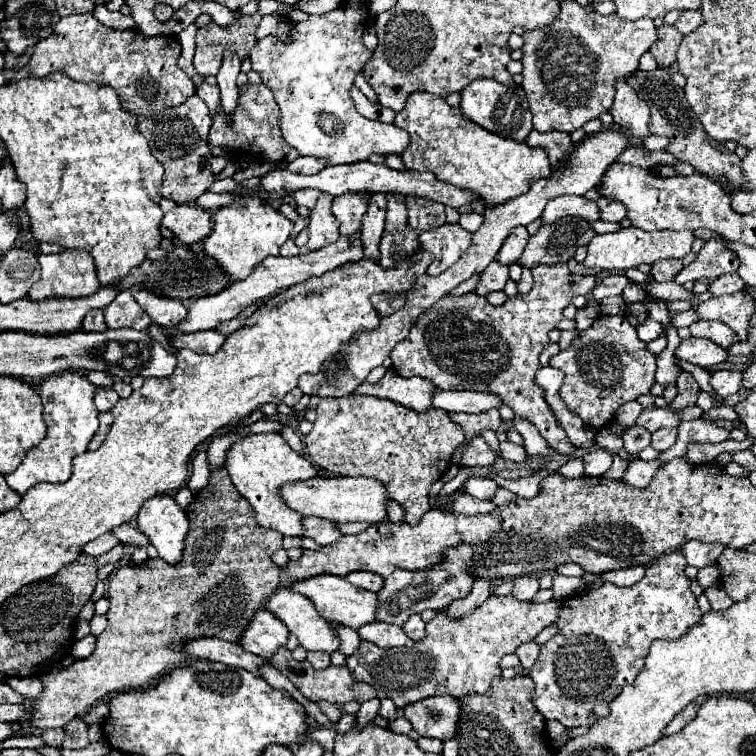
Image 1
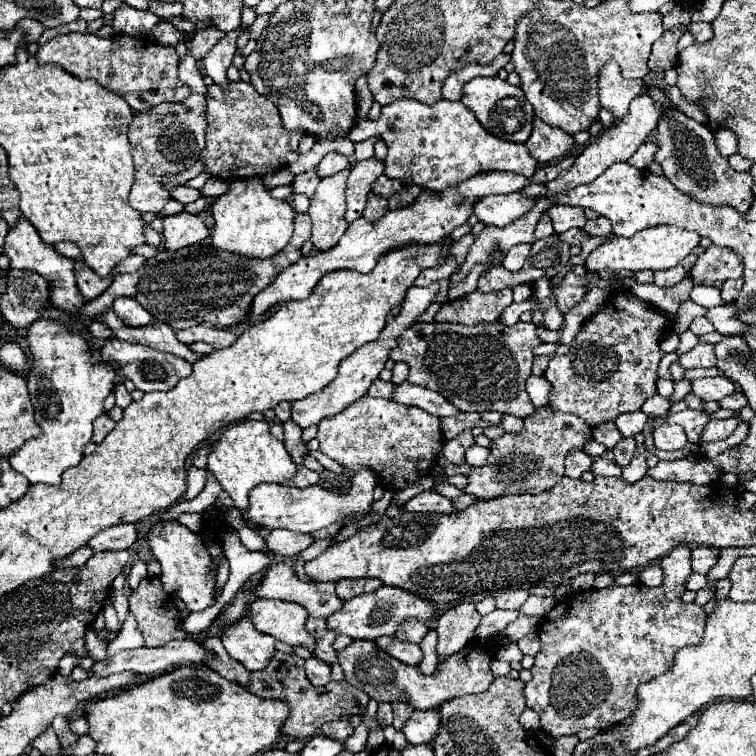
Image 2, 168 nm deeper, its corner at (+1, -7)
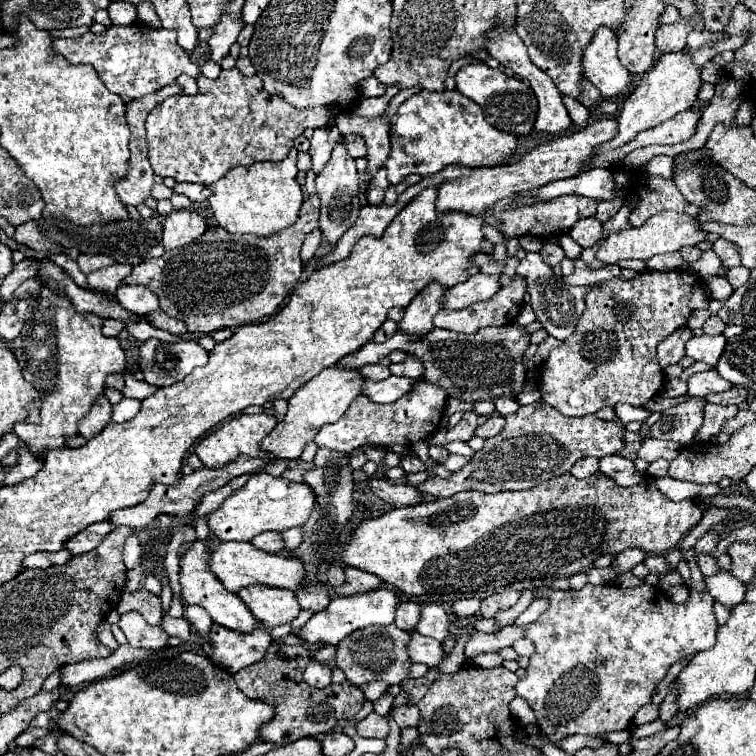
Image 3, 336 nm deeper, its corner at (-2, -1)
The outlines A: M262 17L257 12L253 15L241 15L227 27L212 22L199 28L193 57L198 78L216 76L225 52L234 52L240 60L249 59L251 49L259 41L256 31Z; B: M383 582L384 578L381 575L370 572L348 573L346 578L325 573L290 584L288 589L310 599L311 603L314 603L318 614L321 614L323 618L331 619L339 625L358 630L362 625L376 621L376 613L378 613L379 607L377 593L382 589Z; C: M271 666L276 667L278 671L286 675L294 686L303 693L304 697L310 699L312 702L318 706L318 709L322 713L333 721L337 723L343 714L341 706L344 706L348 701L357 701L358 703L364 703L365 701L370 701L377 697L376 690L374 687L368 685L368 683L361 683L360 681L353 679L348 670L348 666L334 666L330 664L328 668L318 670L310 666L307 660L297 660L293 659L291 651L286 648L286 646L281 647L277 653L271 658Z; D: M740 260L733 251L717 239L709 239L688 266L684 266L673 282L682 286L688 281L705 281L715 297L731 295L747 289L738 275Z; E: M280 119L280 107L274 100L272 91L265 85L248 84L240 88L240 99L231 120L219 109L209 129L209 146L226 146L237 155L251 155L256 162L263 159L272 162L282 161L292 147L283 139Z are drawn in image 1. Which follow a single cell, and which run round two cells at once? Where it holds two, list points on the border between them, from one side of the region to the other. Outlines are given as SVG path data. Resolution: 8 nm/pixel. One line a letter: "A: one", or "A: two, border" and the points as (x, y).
A: one
B: two, border (344, 578), (359, 588), (372, 590), (376, 593)
C: two, border (316, 702), (324, 699), (341, 705)
D: two, border (736, 272), (732, 271), (722, 274), (708, 283)
E: one

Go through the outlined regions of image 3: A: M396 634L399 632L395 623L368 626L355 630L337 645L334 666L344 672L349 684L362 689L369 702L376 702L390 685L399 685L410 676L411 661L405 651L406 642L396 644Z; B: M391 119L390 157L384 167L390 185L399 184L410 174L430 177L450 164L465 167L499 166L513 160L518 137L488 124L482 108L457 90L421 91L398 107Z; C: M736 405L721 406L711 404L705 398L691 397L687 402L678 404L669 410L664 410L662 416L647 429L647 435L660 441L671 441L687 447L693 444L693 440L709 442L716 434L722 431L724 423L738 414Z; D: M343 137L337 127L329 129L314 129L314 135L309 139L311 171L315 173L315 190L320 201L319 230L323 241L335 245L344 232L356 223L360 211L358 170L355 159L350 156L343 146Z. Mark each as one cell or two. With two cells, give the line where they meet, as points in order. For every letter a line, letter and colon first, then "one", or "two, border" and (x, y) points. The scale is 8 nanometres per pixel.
A: two, border (389, 685), (382, 679), (377, 679), (359, 686)
B: one
C: two, border (706, 400), (702, 407), (702, 420), (696, 431), (696, 438)
D: two, border (340, 136), (327, 162), (315, 175)

